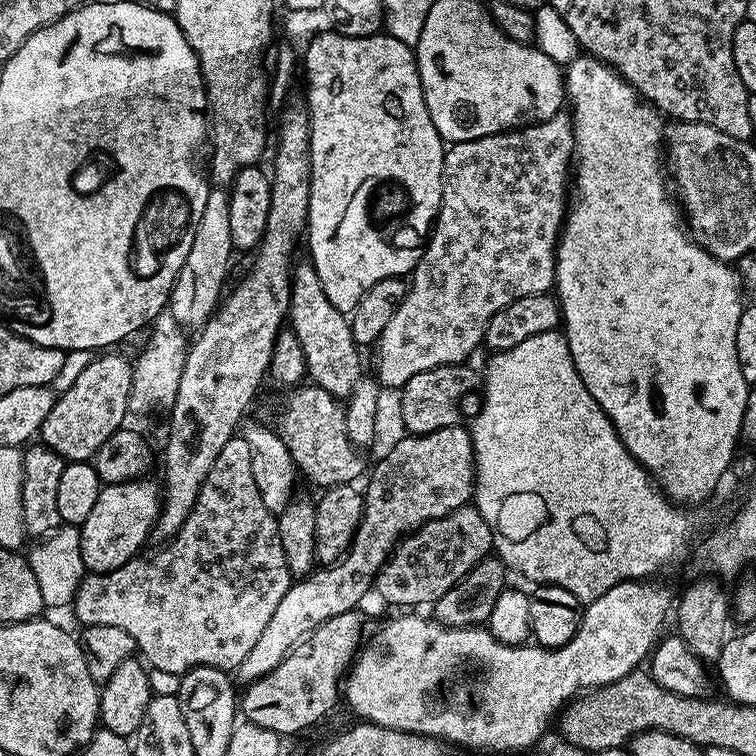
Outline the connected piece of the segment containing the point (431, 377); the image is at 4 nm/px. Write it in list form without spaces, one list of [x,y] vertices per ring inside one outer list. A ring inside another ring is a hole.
[[[467,363],[447,364],[426,370],[422,374],[414,374],[399,389],[400,396],[400,420],[404,423],[405,433],[421,436],[430,434],[434,430],[457,427],[456,403],[463,396],[468,396],[472,391],[479,389],[482,384],[481,377],[474,369],[468,368]]]

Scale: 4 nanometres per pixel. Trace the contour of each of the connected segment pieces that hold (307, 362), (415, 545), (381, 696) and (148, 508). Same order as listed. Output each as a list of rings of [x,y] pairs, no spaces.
[[[311,262],[297,263],[293,267],[292,304],[288,308],[288,314],[290,317],[290,331],[292,335],[298,338],[298,342],[302,346],[304,366],[310,380],[312,376],[311,383],[337,398],[351,396],[354,386],[359,382],[362,375],[362,369],[360,369],[361,349],[352,338],[352,326],[349,317],[345,313],[338,311],[330,302],[330,298],[326,298],[326,290],[322,290],[322,282]]]
[[[465,506],[446,514],[437,520],[426,522],[415,532],[408,533],[395,548],[387,562],[383,564],[374,577],[374,592],[377,592],[388,604],[425,604],[436,603],[446,590],[450,590],[494,548],[494,533],[492,527],[485,522],[482,514],[475,506]]]
[[[627,580],[602,594],[597,600],[591,601],[583,609],[580,625],[570,642],[561,648],[541,648],[539,646],[521,646],[519,644],[503,644],[493,638],[487,627],[474,628],[448,628],[440,624],[435,618],[424,616],[396,616],[388,620],[372,637],[363,641],[362,647],[357,651],[350,667],[346,672],[346,679],[342,684],[342,700],[348,703],[350,711],[361,721],[369,724],[384,726],[398,732],[413,732],[422,736],[432,736],[435,740],[447,742],[449,745],[461,744],[464,748],[481,748],[484,752],[520,752],[531,744],[536,744],[544,736],[548,728],[548,719],[555,717],[575,697],[585,690],[605,688],[608,684],[629,676],[637,671],[649,659],[650,653],[661,635],[660,627],[664,619],[669,619],[670,604],[668,608],[668,592],[664,588],[655,588],[648,580]]]
[[[143,479],[127,480],[125,484],[105,484],[98,494],[98,502],[94,502],[94,510],[90,510],[90,518],[79,525],[81,538],[81,554],[84,559],[85,569],[89,573],[112,572],[118,566],[137,559],[140,547],[147,542],[148,536],[153,535],[156,520],[160,517],[161,493],[152,484],[144,484]]]

